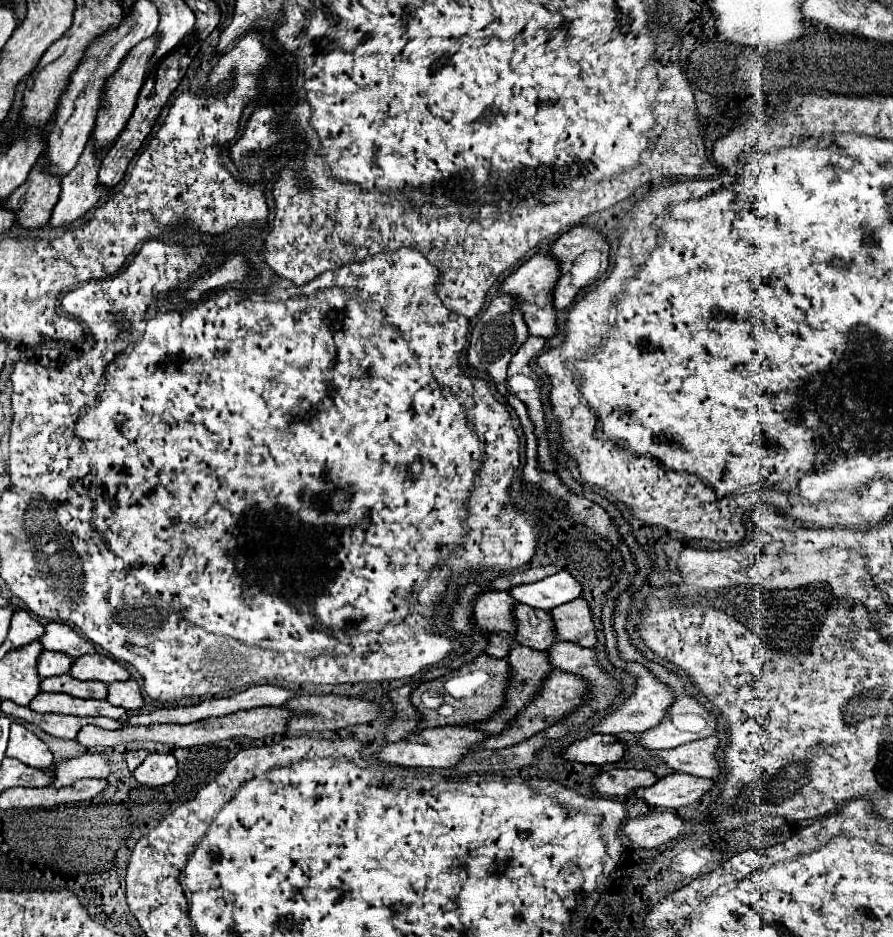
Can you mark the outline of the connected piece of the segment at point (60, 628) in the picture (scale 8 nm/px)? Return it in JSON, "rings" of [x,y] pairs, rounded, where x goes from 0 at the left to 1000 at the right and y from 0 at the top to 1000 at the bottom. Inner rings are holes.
{"rings":[[[54,665],[49,669],[47,680],[43,680],[43,686],[54,693],[54,695],[63,695],[63,697],[74,697],[76,701],[85,703],[90,699],[96,697],[105,697],[105,688],[94,682],[92,678],[87,678],[81,669],[76,669],[74,665]]]}

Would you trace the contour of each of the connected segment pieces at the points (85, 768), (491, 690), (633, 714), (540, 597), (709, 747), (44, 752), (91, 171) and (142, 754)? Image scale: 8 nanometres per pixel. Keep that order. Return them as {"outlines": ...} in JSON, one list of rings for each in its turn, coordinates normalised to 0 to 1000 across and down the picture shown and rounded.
{"outlines":[[[[94,804],[83,810],[74,810],[65,814],[60,821],[60,834],[56,840],[74,840],[87,831],[121,831],[123,827],[123,810],[116,804]]],[[[538,699],[533,701],[526,710],[522,710],[522,714],[538,714],[544,716],[549,720],[546,729],[542,733],[535,735],[535,740],[531,744],[524,746],[508,746],[502,740],[488,740],[488,733],[482,737],[477,737],[477,731],[470,731],[468,735],[461,737],[459,746],[466,752],[466,757],[475,763],[475,769],[470,772],[473,778],[477,776],[497,776],[497,774],[520,774],[520,772],[538,772],[538,769],[546,769],[549,763],[553,763],[555,759],[562,757],[564,752],[564,744],[567,744],[567,723],[571,720],[571,710],[567,710],[567,703],[555,703],[549,699]]],[[[710,708],[705,712],[705,718],[710,718],[714,723],[714,735],[712,740],[708,740],[685,763],[676,765],[672,769],[672,774],[665,778],[667,782],[697,782],[697,780],[723,780],[730,778],[732,774],[737,774],[737,769],[741,769],[741,765],[746,765],[746,757],[750,757],[750,752],[755,750],[755,737],[746,731],[735,727],[735,723],[730,720],[730,716],[717,708]]],[[[627,609],[602,622],[580,624],[571,633],[580,644],[616,652],[625,646],[647,639],[652,635],[652,622],[647,622],[636,609]]],[[[793,787],[784,791],[775,791],[755,799],[737,801],[737,806],[755,821],[761,825],[773,825],[779,829],[793,829],[804,834],[809,823],[806,814],[802,810],[802,801],[806,797],[804,787]]],[[[13,772],[7,808],[16,808],[38,821],[54,821],[60,814],[52,793],[20,772]]],[[[99,150],[87,176],[69,191],[67,212],[58,223],[56,242],[69,244],[90,236],[114,212],[114,197],[110,197],[112,165],[105,165],[105,153]]],[[[155,797],[155,799],[146,799],[139,804],[139,812],[143,816],[146,823],[150,823],[163,808],[168,806],[168,799],[161,799],[161,797]]]]}

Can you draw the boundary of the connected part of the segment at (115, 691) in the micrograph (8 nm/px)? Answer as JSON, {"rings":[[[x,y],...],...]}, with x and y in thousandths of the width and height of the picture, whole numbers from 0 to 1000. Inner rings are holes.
{"rings":[[[150,725],[123,729],[119,748],[128,750],[130,755],[139,755],[141,759],[150,759],[150,757],[157,757],[161,752],[161,746],[157,742],[157,733]]]}

